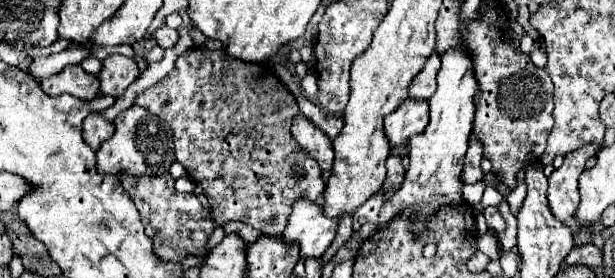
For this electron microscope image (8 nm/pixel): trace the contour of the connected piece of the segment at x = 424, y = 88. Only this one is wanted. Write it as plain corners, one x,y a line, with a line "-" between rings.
436,52
430,54
426,66
422,72
416,74
416,78
410,84
410,96
418,100
428,100
432,92
436,92
436,74
440,70
440,56

